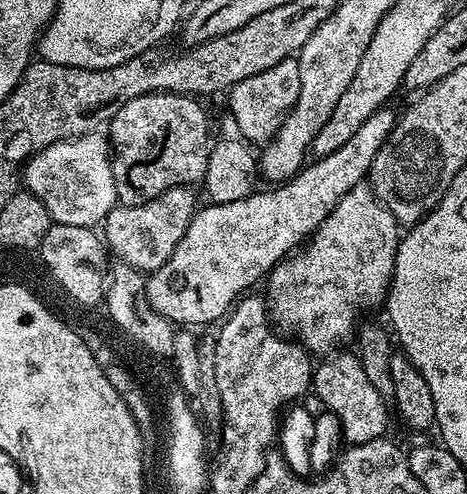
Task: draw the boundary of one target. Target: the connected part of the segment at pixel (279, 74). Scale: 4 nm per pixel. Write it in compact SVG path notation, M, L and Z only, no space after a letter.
M285 57L276 67L268 67L268 71L260 71L229 90L230 109L234 112L234 121L247 142L262 147L274 136L281 125L283 117L290 112L296 103L302 86L302 66L294 57Z

